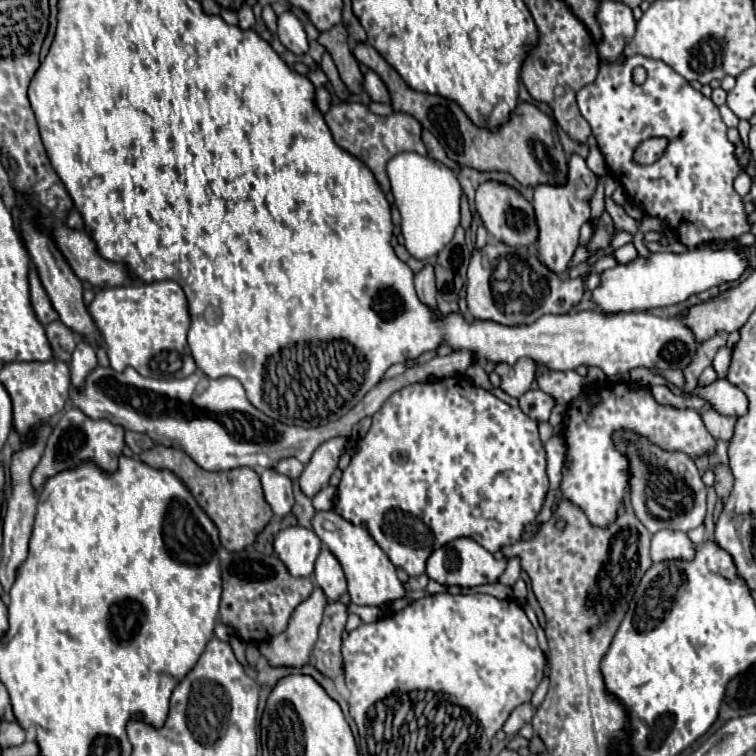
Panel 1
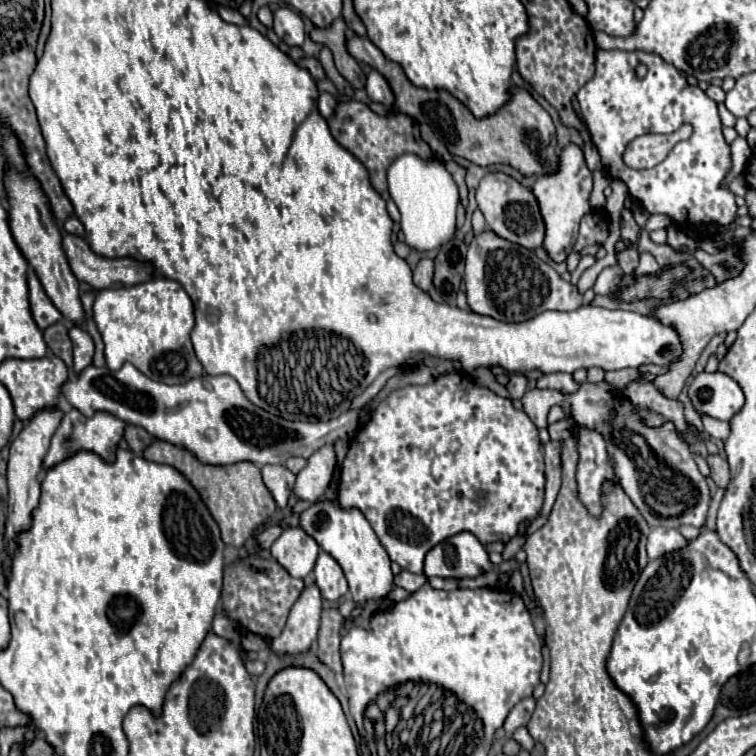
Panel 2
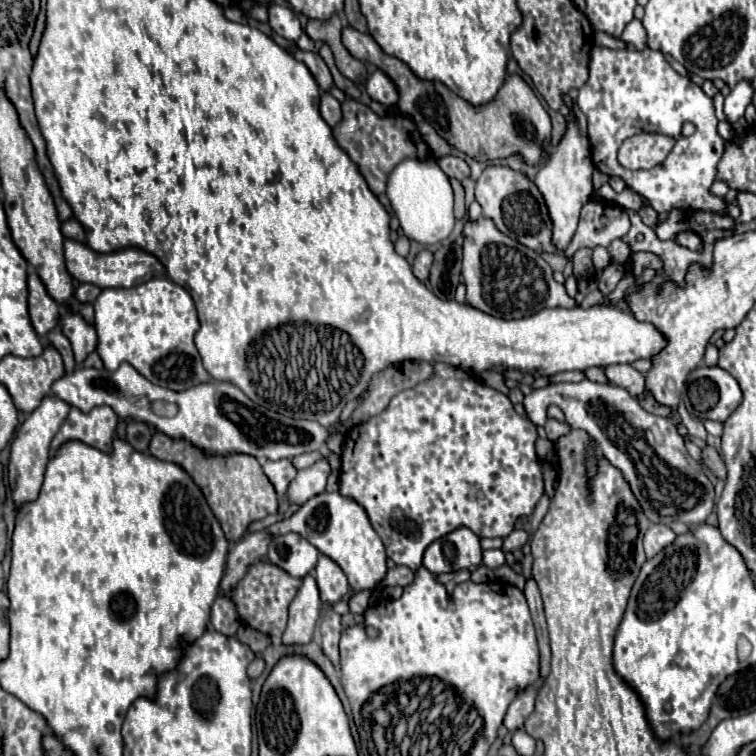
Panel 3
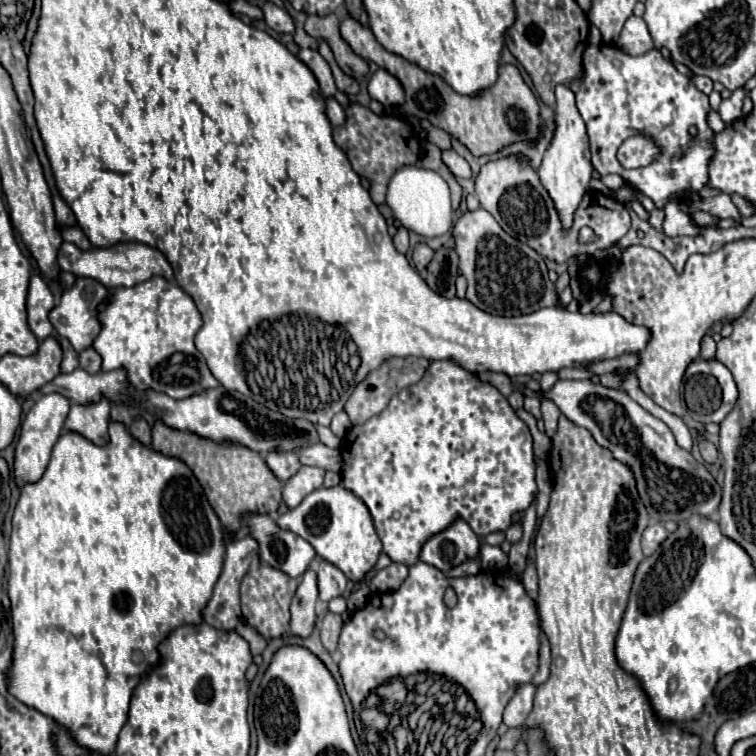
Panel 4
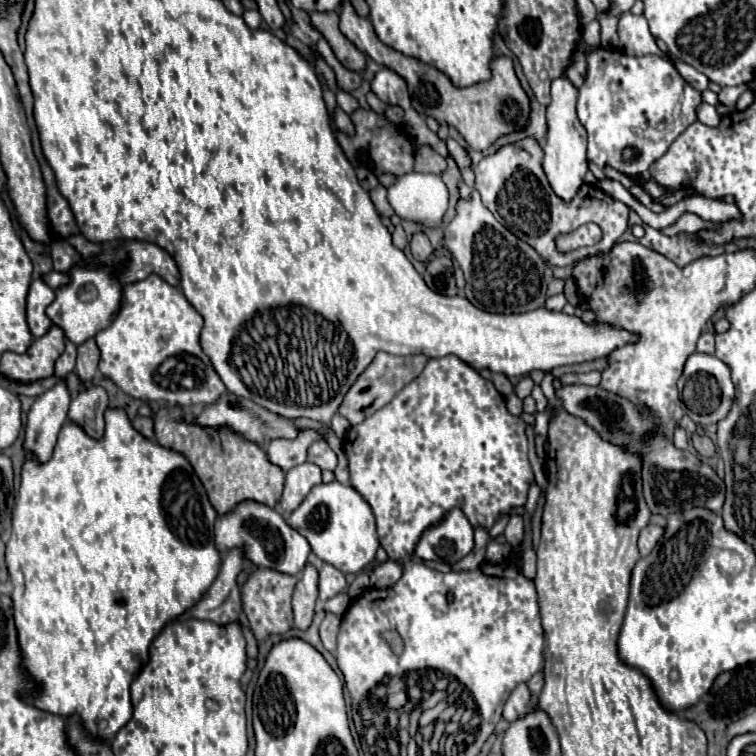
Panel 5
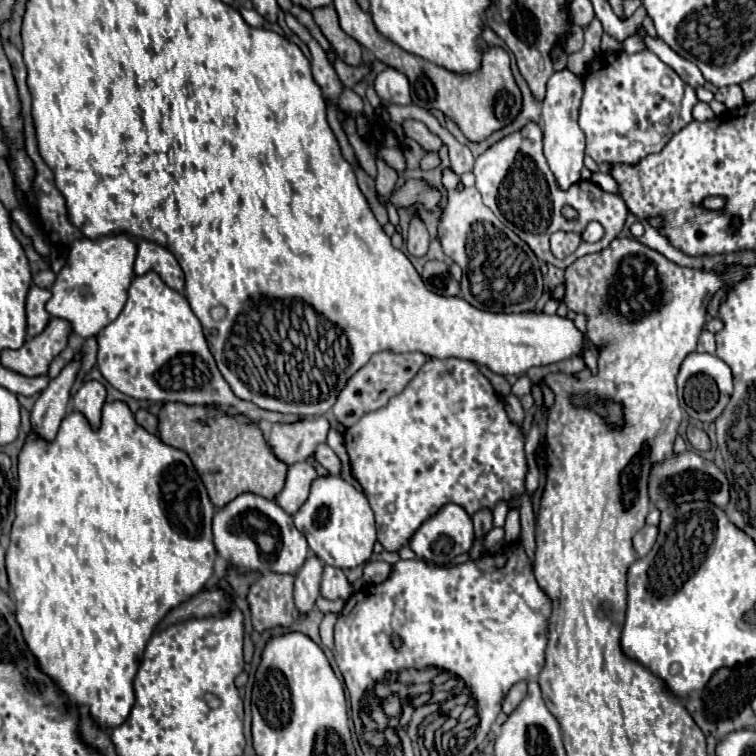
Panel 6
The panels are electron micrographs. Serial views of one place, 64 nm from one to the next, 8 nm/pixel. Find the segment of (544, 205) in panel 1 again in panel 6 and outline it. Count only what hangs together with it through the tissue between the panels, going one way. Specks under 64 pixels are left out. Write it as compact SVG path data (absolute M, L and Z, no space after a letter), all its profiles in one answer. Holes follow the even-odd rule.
M568 70L556 72L548 80L548 92L542 102L542 132L544 132L544 156L560 190L568 190L580 180L584 168L584 132L578 126L578 108L582 98L582 80Z

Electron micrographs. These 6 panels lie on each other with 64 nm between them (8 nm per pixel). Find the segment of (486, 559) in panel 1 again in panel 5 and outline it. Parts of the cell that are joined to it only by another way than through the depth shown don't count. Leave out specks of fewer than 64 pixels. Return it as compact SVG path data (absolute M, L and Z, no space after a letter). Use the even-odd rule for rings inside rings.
M456 508L438 526L428 528L418 546L416 556L442 564L456 564L474 548L474 530L468 518Z

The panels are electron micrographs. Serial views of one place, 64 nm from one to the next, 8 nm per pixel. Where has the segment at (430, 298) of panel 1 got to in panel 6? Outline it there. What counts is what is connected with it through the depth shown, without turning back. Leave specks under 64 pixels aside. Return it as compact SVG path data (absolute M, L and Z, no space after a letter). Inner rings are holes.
M412 220L410 224L410 232L408 232L408 252L412 256L424 256L428 252L428 232L426 232L426 226L422 224L422 220Z

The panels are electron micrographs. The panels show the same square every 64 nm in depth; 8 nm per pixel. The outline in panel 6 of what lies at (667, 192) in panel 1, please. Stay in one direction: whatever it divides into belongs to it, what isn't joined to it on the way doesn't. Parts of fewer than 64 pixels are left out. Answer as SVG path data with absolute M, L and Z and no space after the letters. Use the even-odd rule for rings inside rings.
M614 52L614 54L600 54L592 60L590 64L590 70L584 78L584 96L582 96L582 104L580 104L580 128L584 130L586 134L586 154L596 162L596 164L602 164L602 162L610 162L610 164L638 164L644 156L650 156L650 154L656 154L660 152L668 140L676 134L676 130L680 128L680 124L676 126L676 118L682 118L682 112L684 110L692 110L694 104L698 102L696 98L696 90L692 86L688 86L672 68L668 68L658 56L654 54L646 54L646 52L638 52L638 54L626 54L626 52Z

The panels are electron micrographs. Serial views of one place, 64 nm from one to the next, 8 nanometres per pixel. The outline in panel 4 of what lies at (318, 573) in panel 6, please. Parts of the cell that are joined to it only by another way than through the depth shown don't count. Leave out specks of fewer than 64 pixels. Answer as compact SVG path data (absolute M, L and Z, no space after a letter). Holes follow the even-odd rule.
M306 570L302 576L302 582L292 598L292 606L290 606L290 636L300 636L300 638L308 638L314 630L314 622L316 622L316 600L318 600L318 586L316 586L316 574L312 570Z

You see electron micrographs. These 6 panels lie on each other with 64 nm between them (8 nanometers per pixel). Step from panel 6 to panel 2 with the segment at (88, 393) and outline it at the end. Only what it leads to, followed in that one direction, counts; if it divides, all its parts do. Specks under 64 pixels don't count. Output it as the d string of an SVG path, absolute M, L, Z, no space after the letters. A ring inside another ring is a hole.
M72 408L70 412L66 412L66 414L62 416L62 422L60 422L58 430L56 430L54 436L52 436L52 442L50 442L48 454L46 454L44 462L42 462L42 468L44 468L44 470L50 470L50 468L54 468L56 464L60 464L60 462L72 458L76 452L82 452L82 450L94 452L94 454L98 454L104 462L112 464L112 462L116 460L116 448L118 448L118 444L120 444L120 440L122 440L122 436L124 436L124 426L126 426L126 424L124 424L122 420L118 420L118 418L114 418L114 416L106 414L106 412L96 412L96 416L84 418L76 408Z

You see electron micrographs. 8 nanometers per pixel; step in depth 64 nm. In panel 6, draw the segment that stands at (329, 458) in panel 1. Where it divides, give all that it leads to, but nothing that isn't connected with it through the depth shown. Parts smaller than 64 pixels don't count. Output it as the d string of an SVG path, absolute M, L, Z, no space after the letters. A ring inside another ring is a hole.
M298 462L292 464L288 468L288 476L286 476L286 486L284 490L276 496L276 504L288 512L288 514L296 514L298 508L306 502L312 480L316 480L316 468L310 462Z

